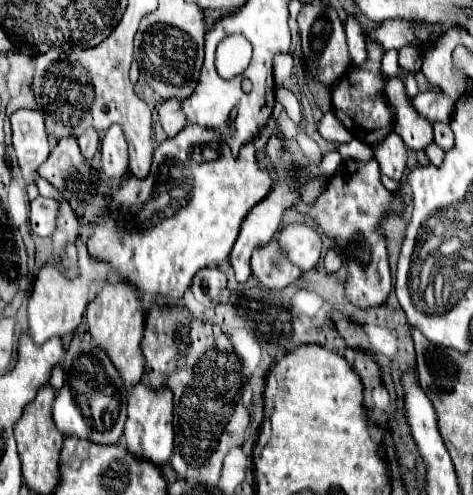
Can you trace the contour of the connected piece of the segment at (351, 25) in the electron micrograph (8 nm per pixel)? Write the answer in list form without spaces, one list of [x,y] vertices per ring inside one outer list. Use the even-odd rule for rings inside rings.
[[[347,16],[345,20],[345,32],[347,32],[347,44],[349,44],[349,54],[351,54],[351,66],[355,64],[363,64],[365,62],[365,38],[363,38],[363,30],[359,26],[357,16]]]

